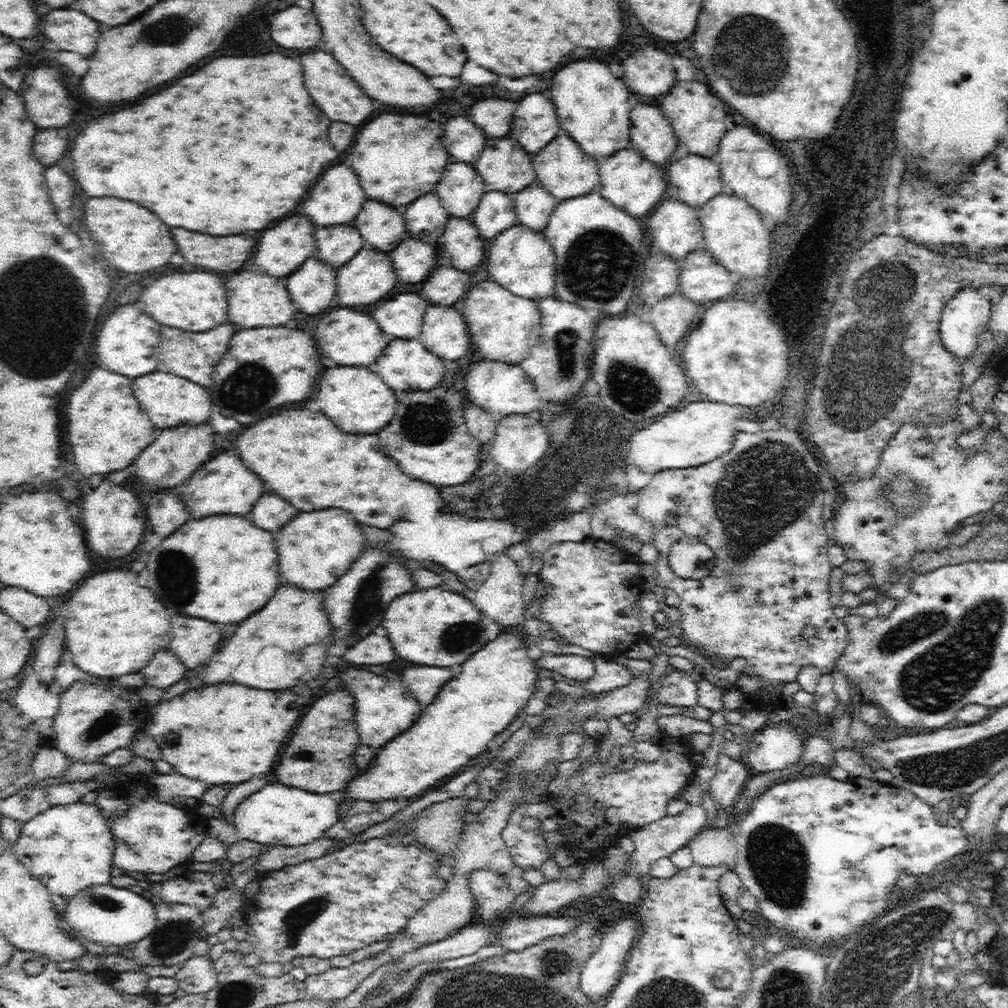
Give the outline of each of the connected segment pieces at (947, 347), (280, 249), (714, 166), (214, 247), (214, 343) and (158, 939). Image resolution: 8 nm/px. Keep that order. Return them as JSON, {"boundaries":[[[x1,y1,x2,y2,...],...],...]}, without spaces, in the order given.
{"boundaries":[[[972,289,961,291,957,298,946,304,938,324,938,337,942,348,948,355,964,361,973,357,974,351,979,345,982,332,984,332,992,320,989,300,985,300,976,292,977,290,972,291]],[[294,212,288,214,286,218,278,220,276,226,268,228,262,232,262,236,258,238,258,248,256,248,256,264,276,276,288,276,295,268,298,268,312,255,317,255,317,244,314,236,317,226,314,221,310,220,310,216,302,214,302,212]],[[693,152,670,162,668,182,680,188,679,199,695,208,725,188,719,161]],[[174,228,172,236,176,240,178,254,184,256,186,262,218,270,236,270,246,262,246,258,256,246,256,234,234,234,214,238,210,234]],[[162,324,162,338,160,338,160,364,157,370,166,370,172,374,178,374,190,382,196,382,200,386,210,386,212,384,212,372,214,366,220,358,220,354,226,350,228,340,234,332,234,324,218,324,206,332,186,332,182,328,170,328]],[[166,901,158,902,153,907,156,915,154,931,137,942,133,949,133,958,144,968,147,965,180,964,194,954,194,946,207,936,203,929,205,924,204,911,196,905]]]}

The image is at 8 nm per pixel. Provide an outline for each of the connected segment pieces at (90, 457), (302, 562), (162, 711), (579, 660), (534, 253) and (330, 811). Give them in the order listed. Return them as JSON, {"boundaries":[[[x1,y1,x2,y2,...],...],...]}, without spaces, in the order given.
{"boundaries":[[[94,368,82,384,68,394,68,404,64,410,68,442,76,458,76,466,84,476,120,470,152,442,154,426,136,402,132,384,133,379,130,380,129,376,110,372,106,368]],[[320,508,310,512,298,512,280,530,280,572,286,580,302,584,304,588,328,591,338,581,338,576,360,556,364,546,366,536,352,512,344,508]],[[216,682,190,688,178,696,162,698,150,707,143,728,150,730,156,741,161,758,166,760,178,774,202,780,206,785,244,782,256,774,270,770,276,756,292,732,292,726,300,718,300,710,310,704,310,690,296,683,292,688,262,690,250,688,240,682]],[[543,654,533,661,534,667,557,671,562,675,576,679,590,678,595,671,592,659,574,654]],[[517,221,492,238,488,250,488,268,494,280,518,296,541,300,555,294,555,266,557,258,552,243,542,230]],[[264,784,260,790,252,792,235,808,231,823,237,830,239,841,251,841,278,847,296,847,313,842,324,828,339,819,339,806,328,795,314,796,302,790,286,790,282,784]]]}

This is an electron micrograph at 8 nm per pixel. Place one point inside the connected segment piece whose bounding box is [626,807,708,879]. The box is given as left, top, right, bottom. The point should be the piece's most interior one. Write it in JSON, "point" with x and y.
{"point":[662,838]}

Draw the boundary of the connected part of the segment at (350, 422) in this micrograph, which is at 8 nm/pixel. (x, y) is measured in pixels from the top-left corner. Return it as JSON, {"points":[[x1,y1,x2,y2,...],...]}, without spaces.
{"points":[[362,364,326,368,318,382,316,402,346,432,380,432,394,416,398,401,395,390,382,377]]}

